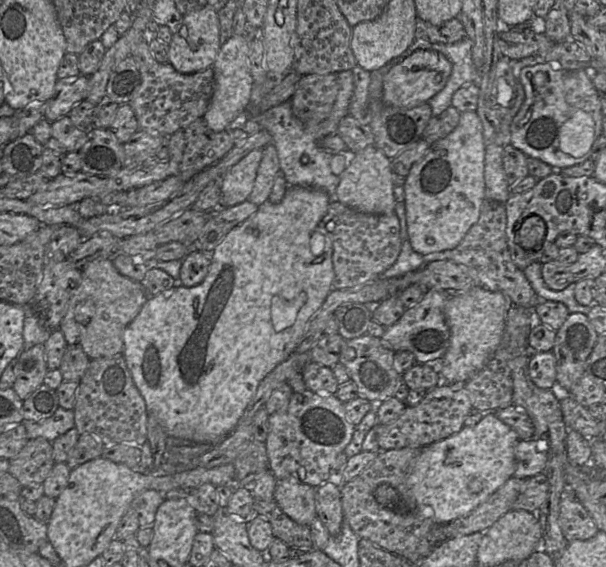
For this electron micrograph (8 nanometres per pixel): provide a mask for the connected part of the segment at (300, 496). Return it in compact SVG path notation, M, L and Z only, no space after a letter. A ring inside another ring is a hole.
M291 479L277 480L274 501L292 520L309 526L317 517L315 506L316 487Z

